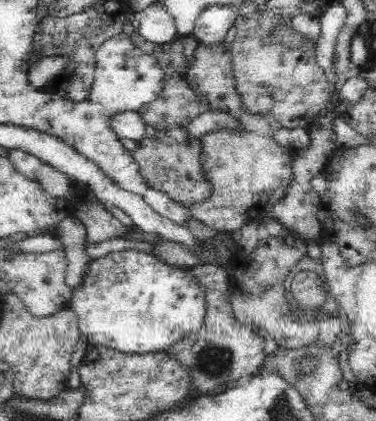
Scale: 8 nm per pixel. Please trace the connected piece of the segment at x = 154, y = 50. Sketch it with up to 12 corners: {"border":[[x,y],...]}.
{"border":[[133,44],[159,60],[163,90],[137,112],[156,132],[188,125],[204,109],[162,44]]}

